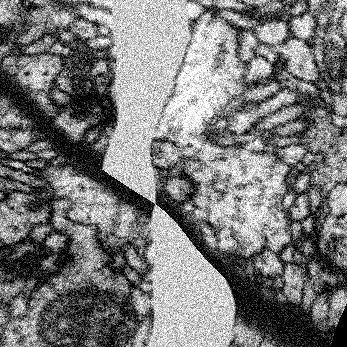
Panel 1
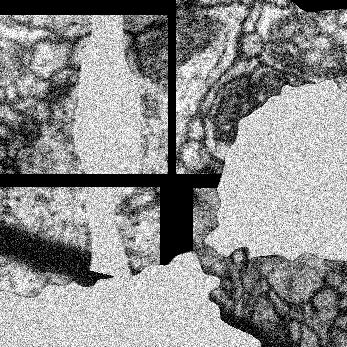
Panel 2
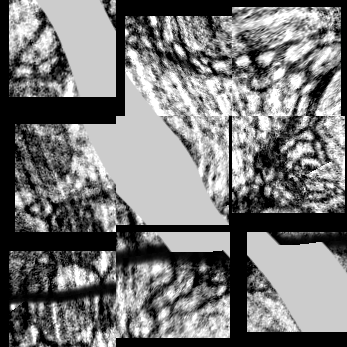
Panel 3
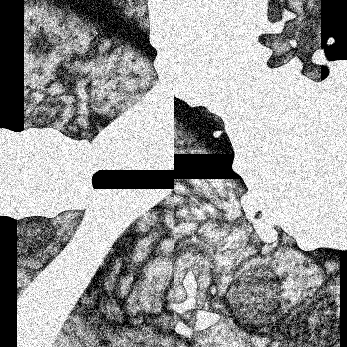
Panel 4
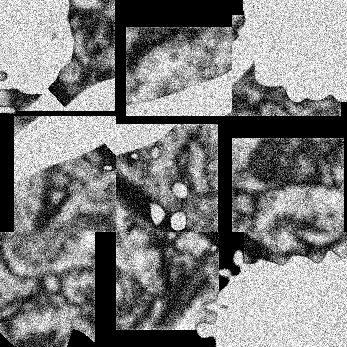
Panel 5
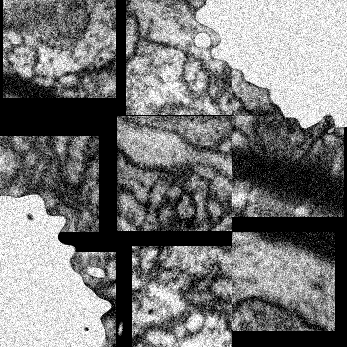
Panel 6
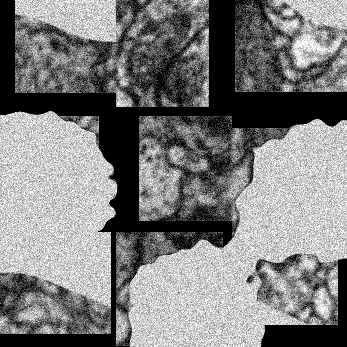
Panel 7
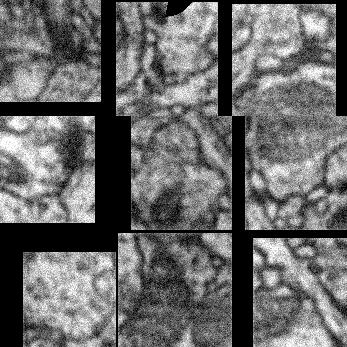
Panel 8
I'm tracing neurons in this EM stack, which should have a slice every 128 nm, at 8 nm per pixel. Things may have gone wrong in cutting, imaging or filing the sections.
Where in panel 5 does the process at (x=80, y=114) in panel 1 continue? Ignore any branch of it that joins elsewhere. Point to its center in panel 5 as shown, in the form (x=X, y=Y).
(x=253, y=159)

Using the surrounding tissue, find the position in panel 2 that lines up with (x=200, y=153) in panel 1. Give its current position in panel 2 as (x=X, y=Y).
(x=149, y=166)

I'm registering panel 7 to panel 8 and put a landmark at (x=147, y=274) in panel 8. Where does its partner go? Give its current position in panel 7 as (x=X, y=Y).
(x=197, y=31)

